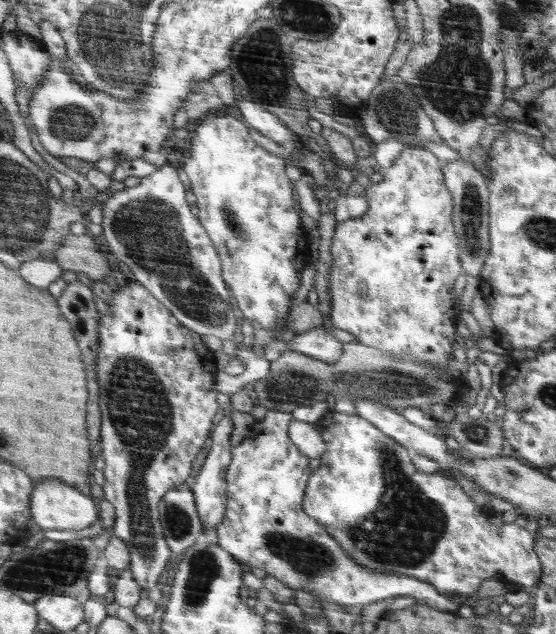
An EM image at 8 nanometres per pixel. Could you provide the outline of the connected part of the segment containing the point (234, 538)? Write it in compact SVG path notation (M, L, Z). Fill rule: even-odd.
M268 411L262 422L255 422L251 433L232 450L232 464L228 468L228 510L225 520L218 525L218 545L230 551L240 562L249 568L261 568L272 574L296 590L305 590L320 600L336 602L340 606L352 604L370 604L390 596L412 596L416 602L428 605L439 611L457 613L460 604L448 600L437 587L422 579L396 573L378 573L354 561L337 541L317 521L310 517L304 509L305 491L308 489L309 478L313 472L310 469L309 455L302 454L293 439L289 437L289 427L292 425L293 415L286 412Z

